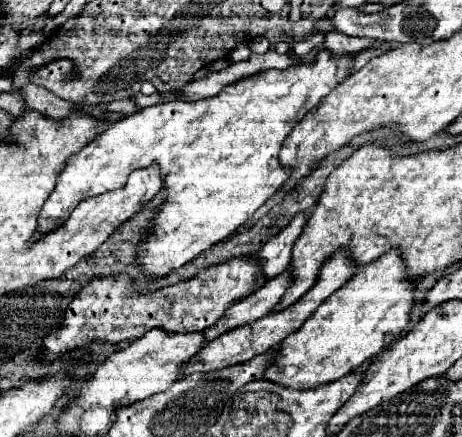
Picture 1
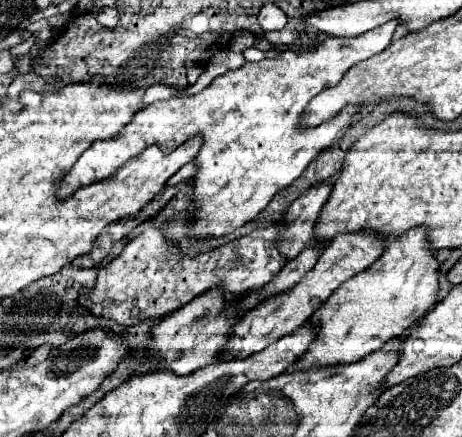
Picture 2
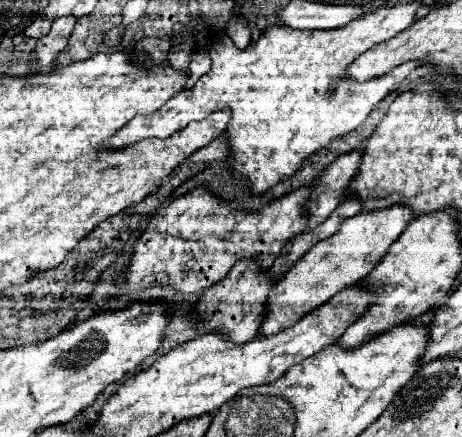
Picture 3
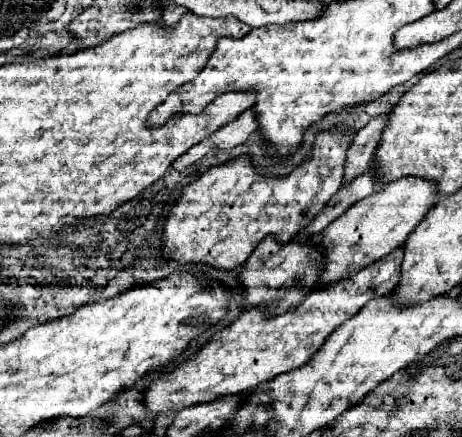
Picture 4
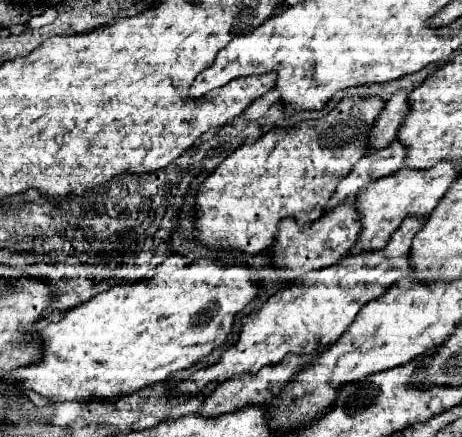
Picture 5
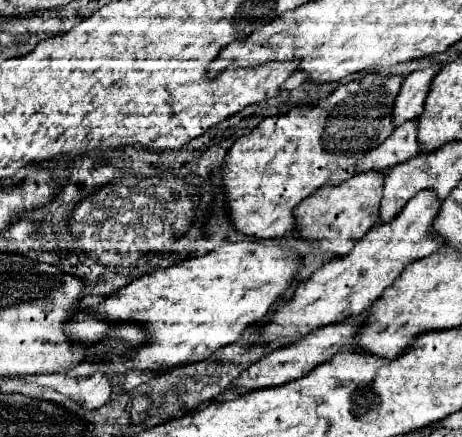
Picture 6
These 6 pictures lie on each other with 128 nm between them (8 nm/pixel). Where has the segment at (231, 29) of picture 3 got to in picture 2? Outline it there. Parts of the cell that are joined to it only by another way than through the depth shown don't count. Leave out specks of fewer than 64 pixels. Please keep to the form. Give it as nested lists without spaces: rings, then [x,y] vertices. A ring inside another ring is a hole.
[[[238,32],[234,38],[232,38],[232,52],[244,52],[246,48],[250,48],[254,42],[254,36],[250,32]]]

